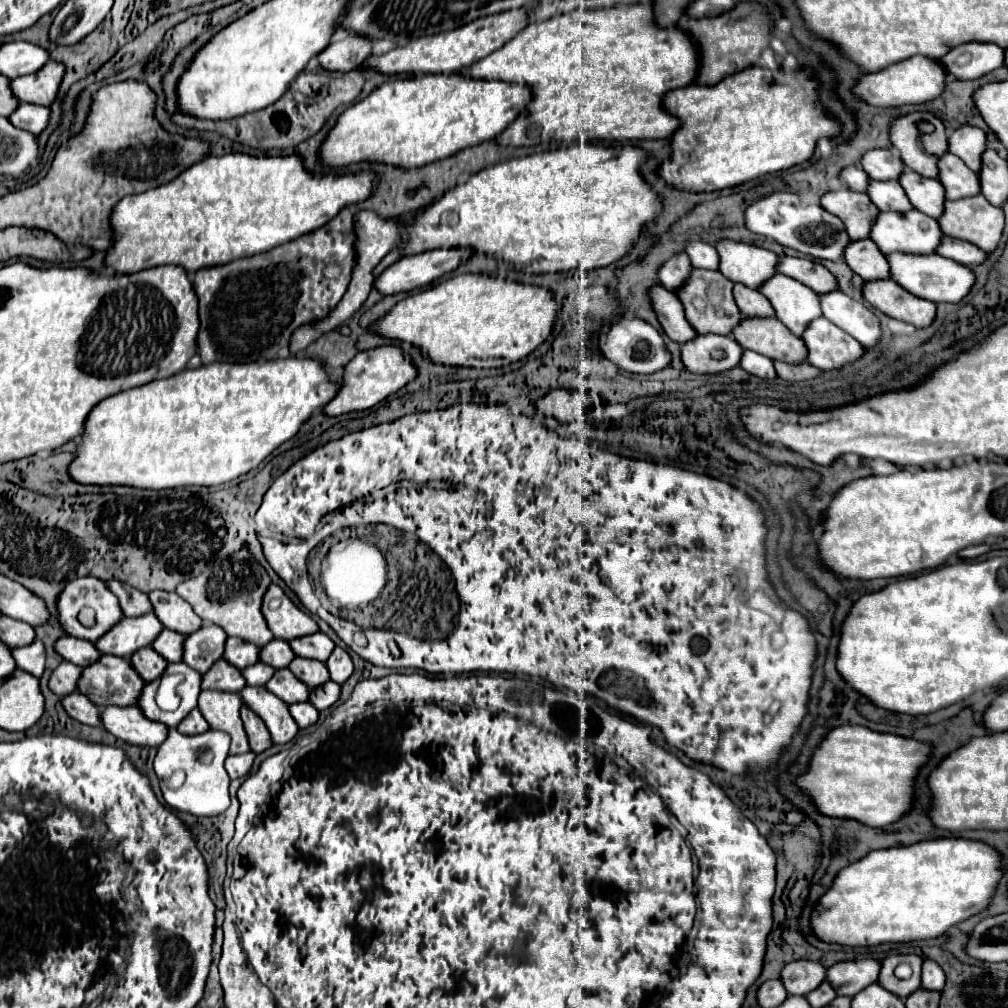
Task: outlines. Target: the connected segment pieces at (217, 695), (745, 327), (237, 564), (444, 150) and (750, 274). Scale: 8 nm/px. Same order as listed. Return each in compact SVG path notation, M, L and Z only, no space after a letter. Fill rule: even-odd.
M202 690L198 698L198 710L214 730L224 730L232 736L230 754L244 754L250 750L246 730L240 720L240 696L232 692Z
M742 318L734 328L734 338L744 350L754 350L770 360L784 360L786 364L804 364L808 360L804 340L792 336L776 318Z
M242 548L234 552L230 558L216 564L214 568L204 570L200 576L188 578L182 584L178 584L176 594L180 594L180 598L184 598L206 624L216 624L224 628L228 636L238 636L256 646L264 646L270 640L274 640L260 610L264 592L270 584L272 580L264 566L258 564L250 550Z
M464 72L454 74L422 74L414 78L396 78L388 80L376 90L370 92L358 104L346 108L336 126L330 130L328 138L320 148L320 158L330 166L354 164L360 160L378 160L394 166L414 168L424 166L434 160L448 158L462 148L482 144L486 140L496 138L504 128L508 128L510 120L516 120L520 112L528 106L534 92L528 84L506 84L502 80L476 80Z
M722 240L716 246L720 254L720 272L748 288L760 288L764 280L770 280L776 274L780 256L772 250L766 250L756 244Z

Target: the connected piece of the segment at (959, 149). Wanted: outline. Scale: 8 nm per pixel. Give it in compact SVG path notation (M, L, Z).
M962 126L948 138L948 152L956 154L970 170L980 172L982 154L986 152L986 134L974 126Z

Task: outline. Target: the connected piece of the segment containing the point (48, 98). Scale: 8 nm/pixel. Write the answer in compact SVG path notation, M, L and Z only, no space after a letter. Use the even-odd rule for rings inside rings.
M50 60L40 72L12 80L12 92L20 102L52 106L58 98L60 80L64 80L64 64Z

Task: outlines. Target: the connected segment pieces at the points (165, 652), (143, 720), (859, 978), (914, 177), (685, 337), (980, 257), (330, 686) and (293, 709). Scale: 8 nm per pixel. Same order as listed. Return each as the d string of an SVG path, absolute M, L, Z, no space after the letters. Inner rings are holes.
M164 628L164 632L160 632L160 636L156 638L156 642L152 644L152 648L166 658L168 662L182 662L182 650L184 650L184 636L180 636L178 632L172 632L168 628Z
M108 706L102 710L102 726L116 738L134 746L158 748L168 738L168 726L156 720L148 720L138 706L116 708Z
M874 958L844 960L828 968L828 982L834 986L838 996L856 996L866 986L878 980L880 962Z
M906 168L898 182L902 184L904 192L908 194L908 200L912 202L912 206L916 210L920 210L932 218L942 216L946 196L944 196L944 186L938 180L922 178L920 174Z
M664 286L652 288L650 296L652 296L658 320L664 328L666 336L678 344L686 344L688 340L694 340L696 330L688 324L680 298L676 294L668 292Z
M944 236L938 254L944 258L950 258L954 262L960 262L964 266L978 266L984 264L984 260L988 258L988 254L980 248L976 248L974 244L968 244L966 240L960 238L952 238L952 236Z
M330 680L330 682L326 682L326 684L310 690L310 702L318 710L330 708L332 704L338 702L338 698L340 698L340 684L336 684L334 680Z
M296 702L290 706L290 714L294 716L300 728L308 728L318 720L318 710L310 702Z

